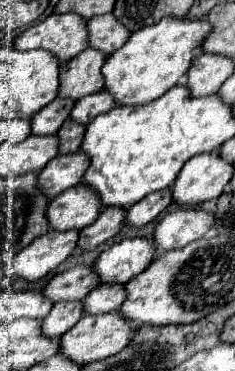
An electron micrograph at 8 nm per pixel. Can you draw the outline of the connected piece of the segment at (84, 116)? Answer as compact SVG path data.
M102 90L102 92L96 92L96 94L92 94L92 96L80 98L80 100L76 102L72 114L70 114L70 120L80 122L80 124L88 124L88 122L92 122L98 114L108 112L108 110L112 110L114 106L116 106L114 96L106 94L106 90Z

